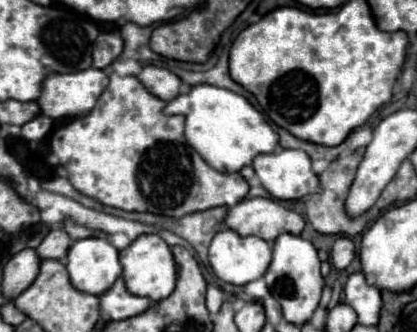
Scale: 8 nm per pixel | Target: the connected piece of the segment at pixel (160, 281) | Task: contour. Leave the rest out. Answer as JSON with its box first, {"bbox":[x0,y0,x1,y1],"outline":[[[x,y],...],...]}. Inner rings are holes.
{"bbox":[120,235,176,301],"outline":[[[140,235],[130,247],[120,251],[120,263],[124,267],[124,281],[130,293],[150,297],[152,301],[166,299],[176,287],[176,263],[170,247],[158,235]]]}

